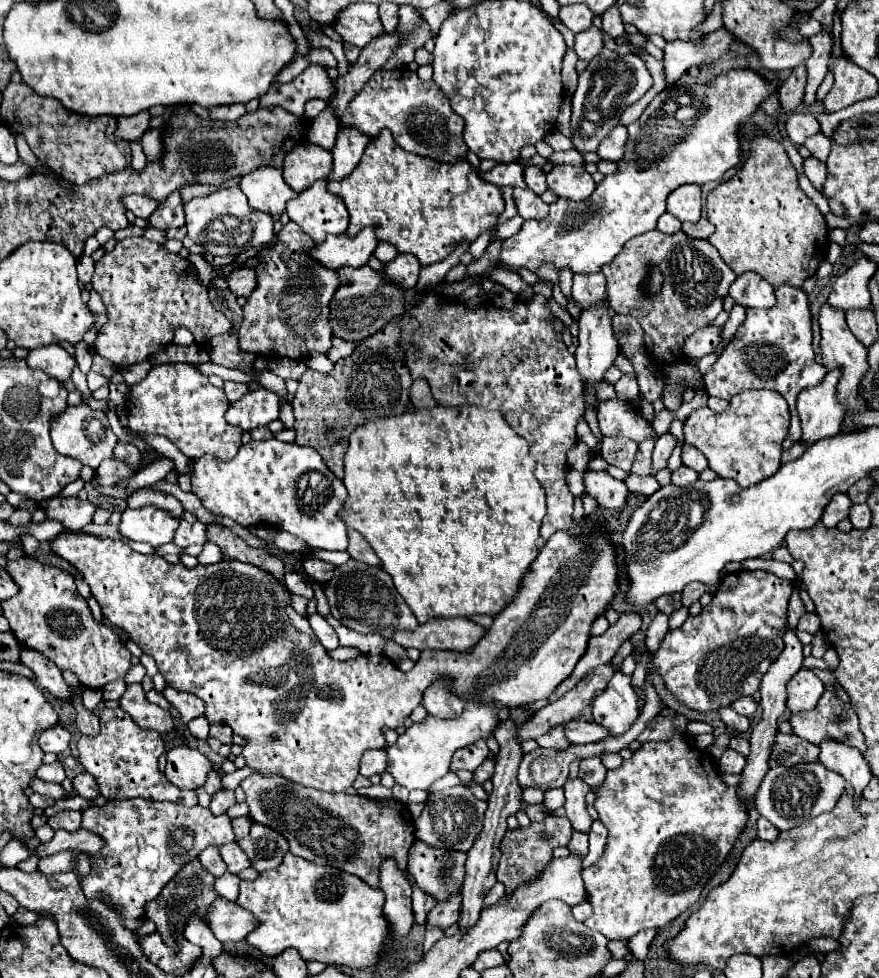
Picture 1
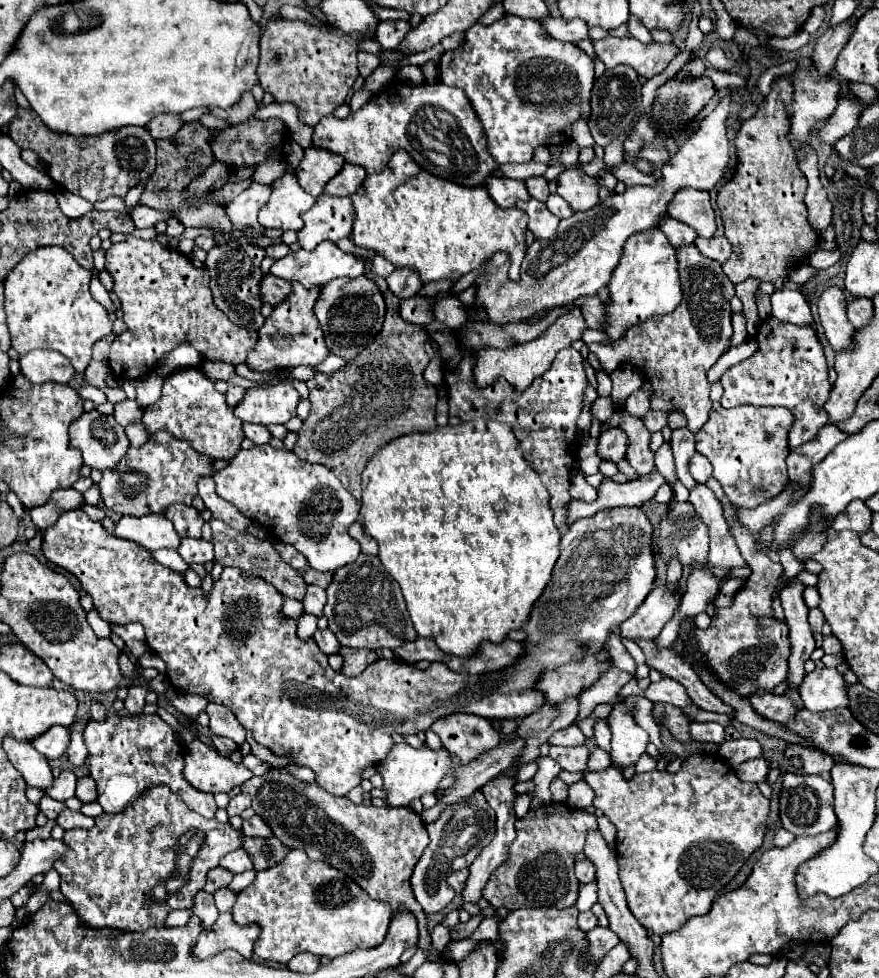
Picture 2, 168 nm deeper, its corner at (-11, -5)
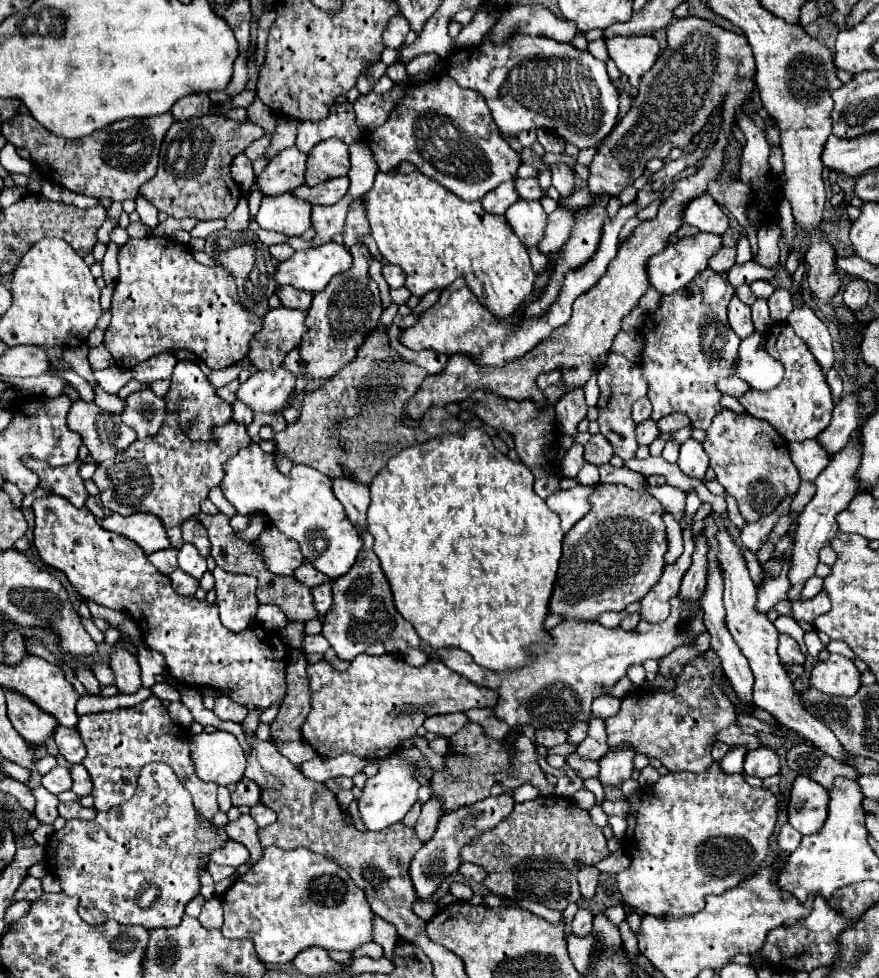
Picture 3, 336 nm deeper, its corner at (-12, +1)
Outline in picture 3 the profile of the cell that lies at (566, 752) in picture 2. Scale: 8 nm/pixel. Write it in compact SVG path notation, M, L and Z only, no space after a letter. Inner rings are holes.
M570 754L570 756L566 758L566 764L570 764L570 766L574 768L574 772L576 772L582 780L586 780L586 778L596 778L596 774L598 774L598 764L596 764L596 762L592 762L592 760L582 760L582 758L576 756L576 754Z

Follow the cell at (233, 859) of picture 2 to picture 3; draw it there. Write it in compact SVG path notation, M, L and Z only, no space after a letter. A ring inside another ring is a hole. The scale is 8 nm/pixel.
M228 840L226 846L222 846L220 850L212 850L212 862L232 866L232 868L246 864L248 858L250 858L248 850L244 850L244 846L240 846L238 842L232 842L232 840Z

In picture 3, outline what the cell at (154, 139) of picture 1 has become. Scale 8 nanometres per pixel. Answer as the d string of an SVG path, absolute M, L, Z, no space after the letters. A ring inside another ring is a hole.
M206 114L176 122L162 142L158 174L140 188L140 194L144 194L144 198L159 211L168 212L168 216L174 218L228 218L242 194L240 186L230 176L232 160L262 136L264 130L260 126L236 122L222 114ZM212 186L220 186L220 190L214 190Z

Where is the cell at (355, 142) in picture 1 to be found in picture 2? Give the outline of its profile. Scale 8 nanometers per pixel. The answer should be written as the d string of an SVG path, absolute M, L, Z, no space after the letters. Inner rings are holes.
M345 164L343 170L325 186L325 192L333 196L349 196L353 194L365 180L365 170L355 164Z

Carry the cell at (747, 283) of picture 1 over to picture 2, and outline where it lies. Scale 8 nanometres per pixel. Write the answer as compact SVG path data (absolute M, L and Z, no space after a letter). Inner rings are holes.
M777 290L771 294L771 314L779 320L813 326L811 308L799 290Z

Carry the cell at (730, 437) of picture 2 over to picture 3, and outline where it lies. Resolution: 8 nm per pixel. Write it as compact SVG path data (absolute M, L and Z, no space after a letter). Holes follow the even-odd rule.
M722 410L714 416L714 422L706 434L704 450L710 456L716 480L730 496L736 498L740 514L746 522L756 522L764 514L772 514L776 504L798 492L800 474L790 460L790 452L786 448L788 442L768 422L750 414Z

